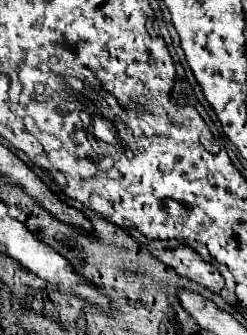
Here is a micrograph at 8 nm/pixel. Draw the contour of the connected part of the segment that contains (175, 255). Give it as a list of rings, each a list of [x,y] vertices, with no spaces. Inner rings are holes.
[[[190,247],[162,249],[158,259],[164,261],[168,267],[172,267],[178,275],[188,277],[188,279],[196,281],[198,285],[226,297],[226,287],[224,287],[222,277],[218,275],[218,271],[212,265],[208,265],[206,261],[202,261],[200,255],[196,255]]]

